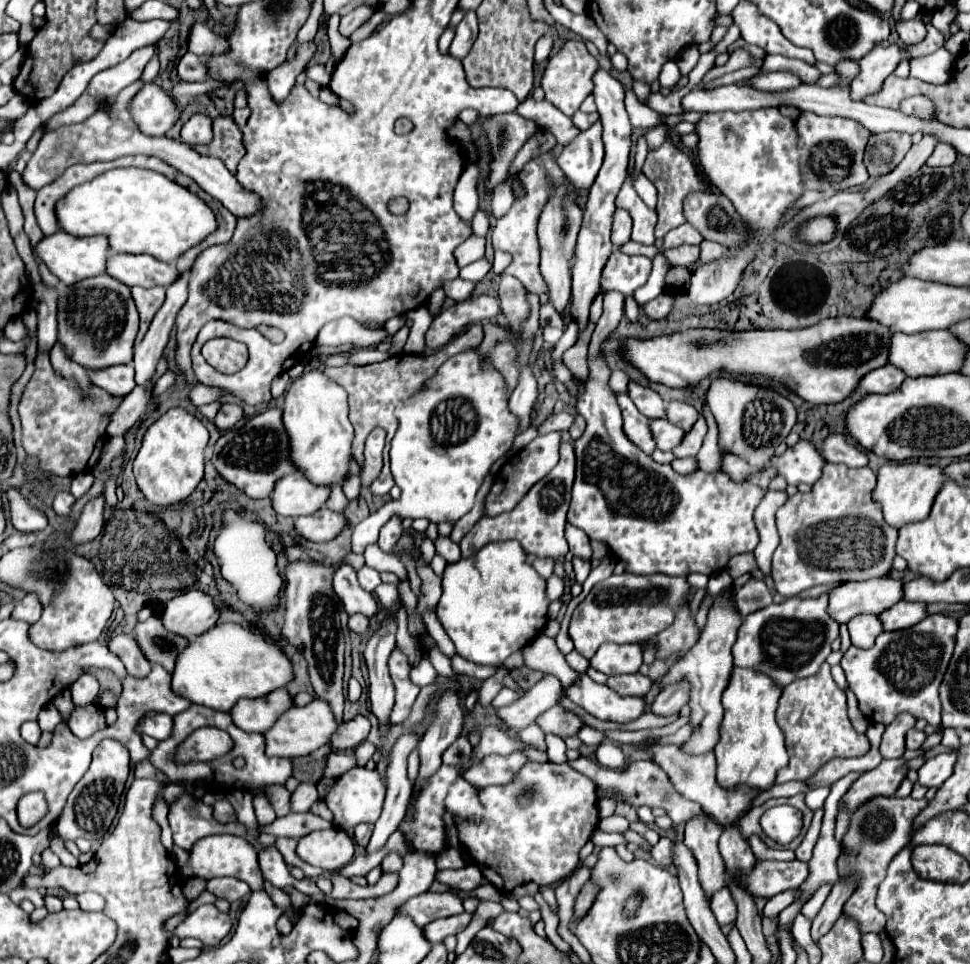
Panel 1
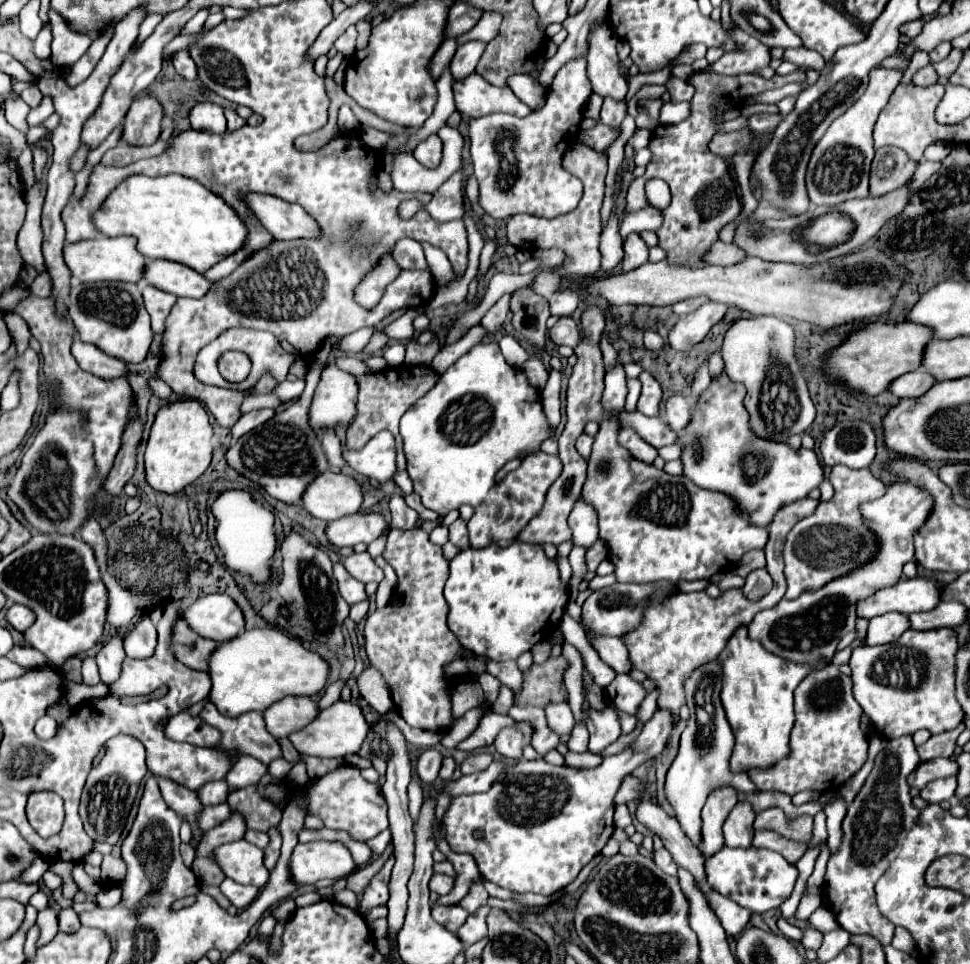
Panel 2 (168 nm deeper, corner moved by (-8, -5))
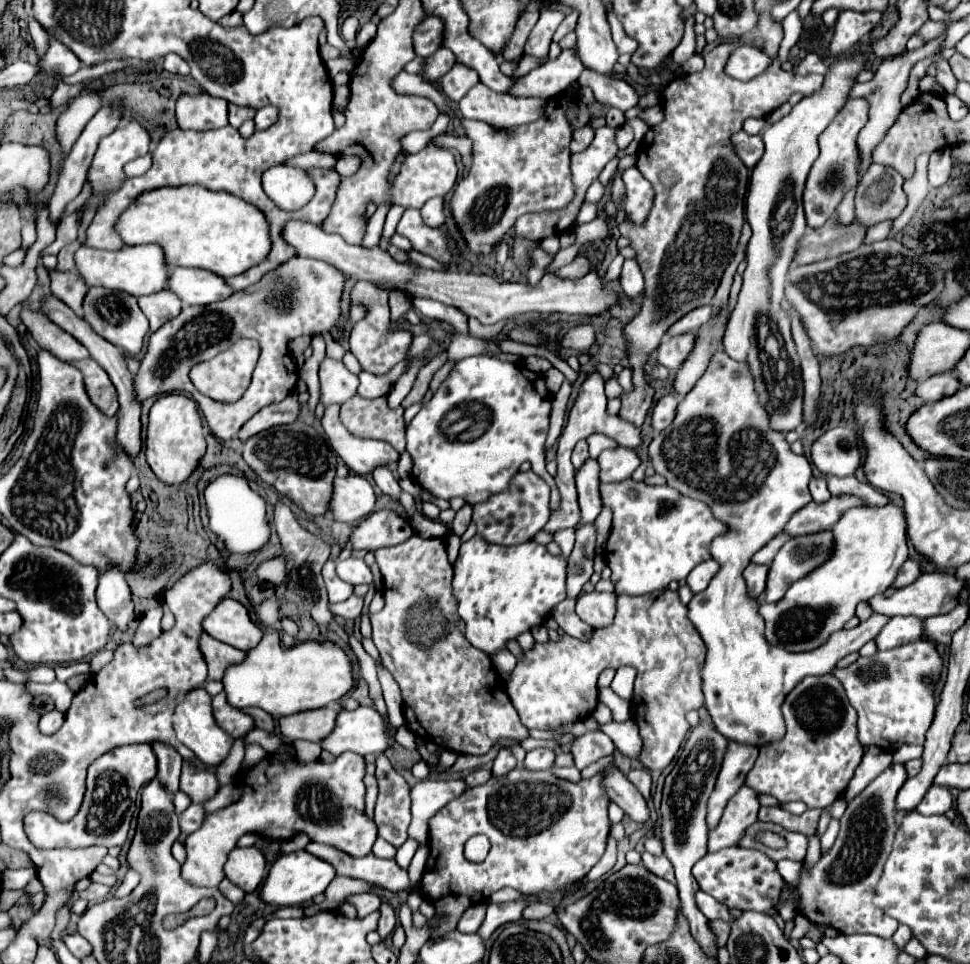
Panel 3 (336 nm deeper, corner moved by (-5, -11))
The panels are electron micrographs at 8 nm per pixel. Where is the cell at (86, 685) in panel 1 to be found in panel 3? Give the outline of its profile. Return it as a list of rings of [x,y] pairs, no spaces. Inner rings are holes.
[[[105,566],[99,572],[97,606],[117,630],[125,632],[129,628],[129,622],[133,620],[133,602],[123,572],[117,566]]]

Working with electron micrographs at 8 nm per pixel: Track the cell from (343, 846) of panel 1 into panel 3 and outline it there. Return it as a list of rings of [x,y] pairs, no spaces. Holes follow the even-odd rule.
[[[307,850],[281,854],[273,862],[273,866],[271,866],[271,870],[269,870],[269,874],[267,874],[267,878],[265,878],[263,886],[261,886],[261,898],[265,902],[277,904],[277,906],[299,906],[303,902],[313,900],[317,894],[325,892],[325,888],[335,878],[335,874],[337,872],[329,862],[319,860],[317,856],[309,854]]]

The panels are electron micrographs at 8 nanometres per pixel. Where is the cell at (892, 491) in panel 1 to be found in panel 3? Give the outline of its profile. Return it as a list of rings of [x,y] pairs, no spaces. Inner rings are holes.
[[[891,502],[883,508],[857,506],[845,510],[833,526],[833,534],[835,552],[827,564],[791,584],[777,604],[763,602],[759,606],[759,614],[765,620],[765,636],[771,644],[781,644],[789,652],[819,648],[833,632],[843,630],[855,616],[859,602],[889,590],[905,560],[909,560],[905,514]]]

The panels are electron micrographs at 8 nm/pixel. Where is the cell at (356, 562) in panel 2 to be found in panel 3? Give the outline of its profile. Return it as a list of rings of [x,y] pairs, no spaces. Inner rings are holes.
[[[347,558],[343,562],[337,562],[337,576],[347,582],[347,584],[371,584],[373,582],[373,574],[367,568],[367,564],[363,560],[357,558]]]

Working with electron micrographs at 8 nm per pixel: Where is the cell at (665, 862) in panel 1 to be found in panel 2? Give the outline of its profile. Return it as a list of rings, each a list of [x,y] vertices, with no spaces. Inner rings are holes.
[[[666,848],[654,852],[654,862],[656,862],[656,866],[658,866],[660,870],[664,870],[666,874],[676,876],[676,868],[678,868],[678,866],[674,864],[674,860],[672,860],[672,856],[670,856],[670,852],[668,852]]]

